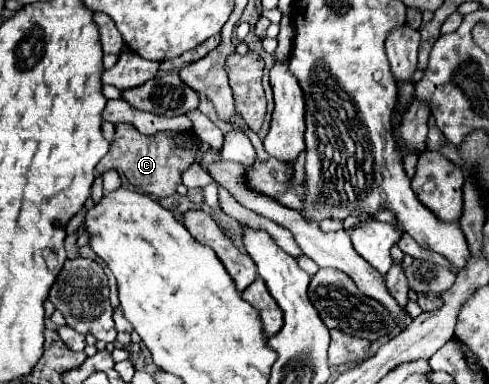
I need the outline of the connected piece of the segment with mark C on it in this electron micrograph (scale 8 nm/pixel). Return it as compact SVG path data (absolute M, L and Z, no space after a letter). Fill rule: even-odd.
M117 124L115 126L115 140L107 156L97 164L97 172L103 174L111 168L123 172L127 180L145 194L155 198L167 198L177 192L181 184L181 174L193 164L195 148L193 146L177 146L177 134L173 132L159 132L155 136L143 136L133 124Z

